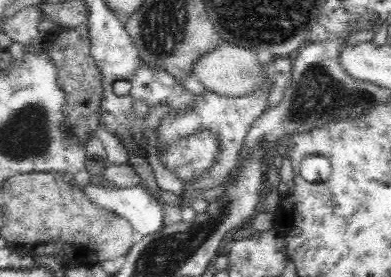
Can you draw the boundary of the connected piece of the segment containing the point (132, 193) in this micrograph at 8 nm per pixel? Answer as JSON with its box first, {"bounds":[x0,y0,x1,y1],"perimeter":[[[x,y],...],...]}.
{"bounds":[82,179,163,235],"perimeter":[[[93,179],[82,187],[82,192],[95,206],[125,218],[141,235],[151,235],[163,226],[162,207],[142,186],[111,189]]]}

